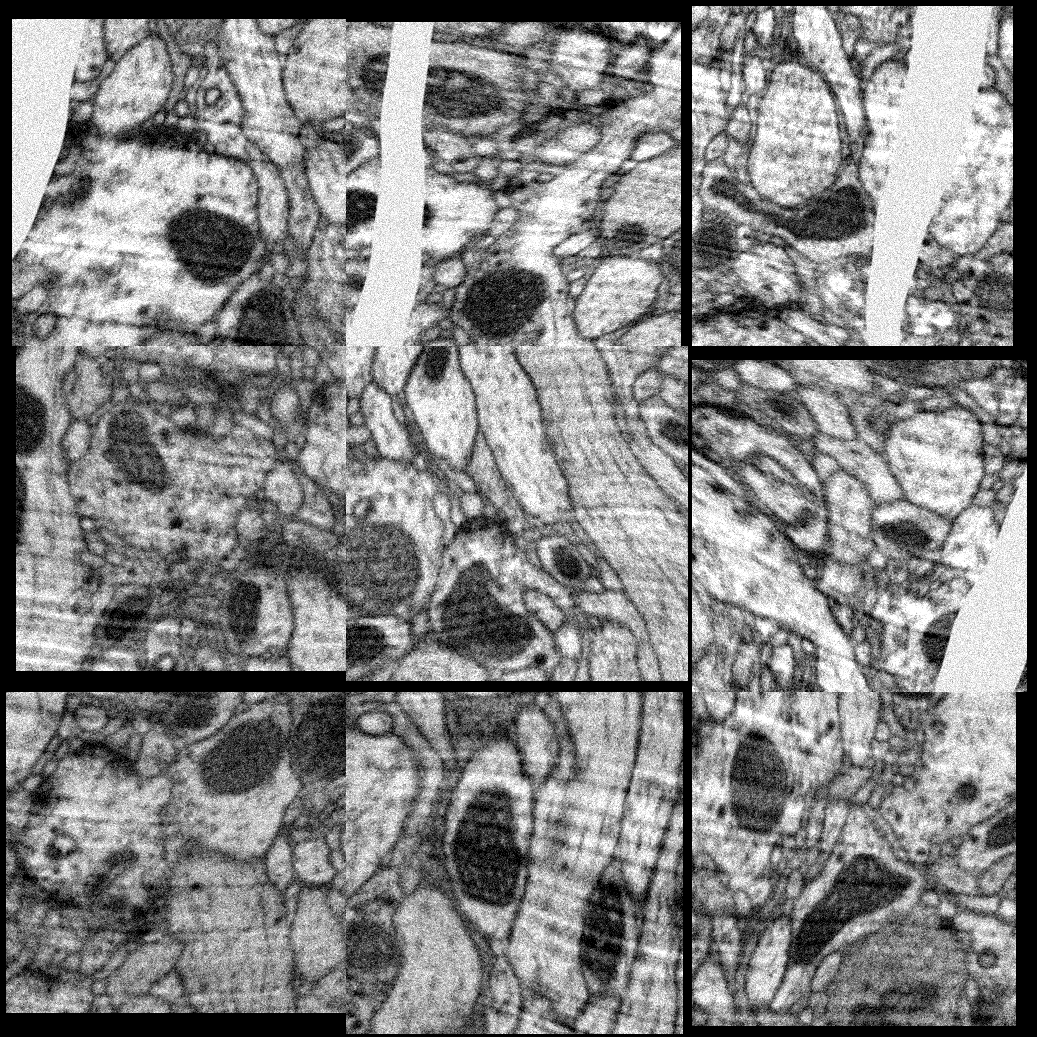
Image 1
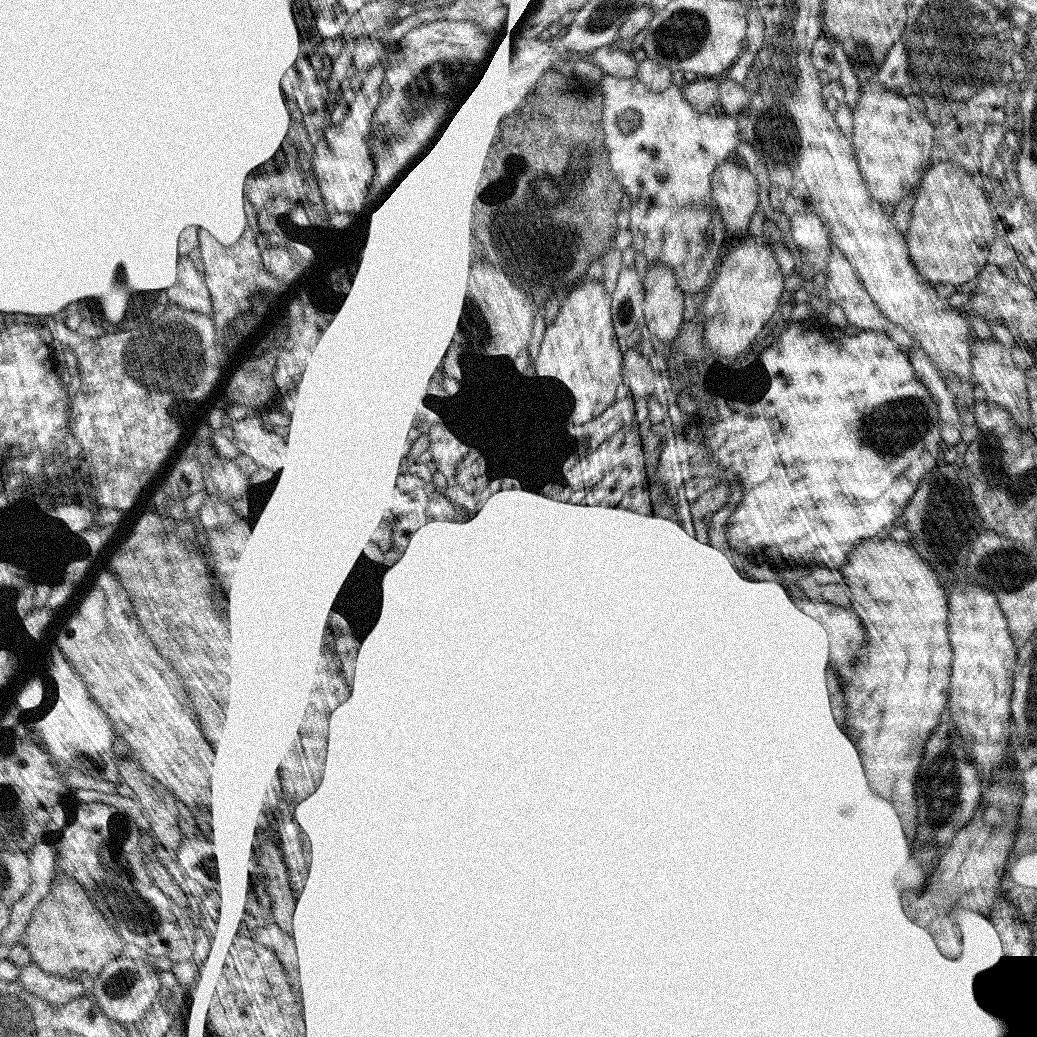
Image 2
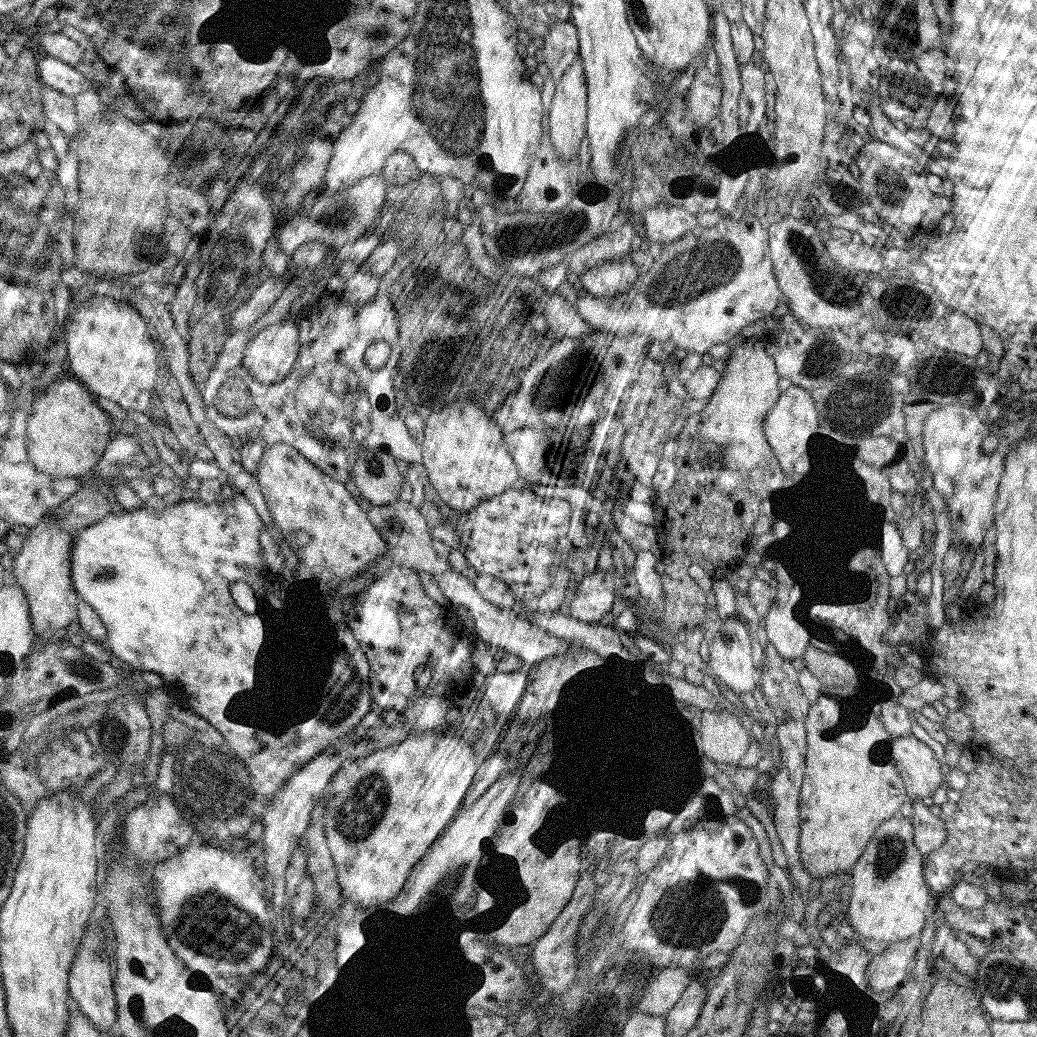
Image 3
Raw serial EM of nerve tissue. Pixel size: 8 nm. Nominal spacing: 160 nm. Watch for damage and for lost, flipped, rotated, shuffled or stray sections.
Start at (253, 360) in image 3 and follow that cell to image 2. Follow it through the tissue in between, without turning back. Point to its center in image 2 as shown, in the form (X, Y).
(733, 195)

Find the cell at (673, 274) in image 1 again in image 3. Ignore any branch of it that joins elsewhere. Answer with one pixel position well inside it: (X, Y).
(14, 239)

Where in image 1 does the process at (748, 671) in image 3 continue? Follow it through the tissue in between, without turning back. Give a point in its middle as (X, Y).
(310, 861)

